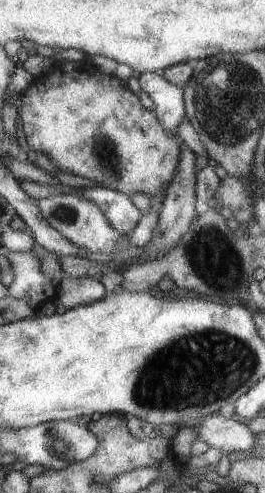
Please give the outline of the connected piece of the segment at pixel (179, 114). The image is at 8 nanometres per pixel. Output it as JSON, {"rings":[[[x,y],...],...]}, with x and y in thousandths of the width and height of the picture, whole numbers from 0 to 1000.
{"rings":[[[570,144],[525,148],[525,178],[566,199],[574,223],[604,258],[626,270],[649,270],[668,278],[672,254],[698,239],[698,217],[691,215],[687,185],[664,172],[634,168],[611,150]]]}

